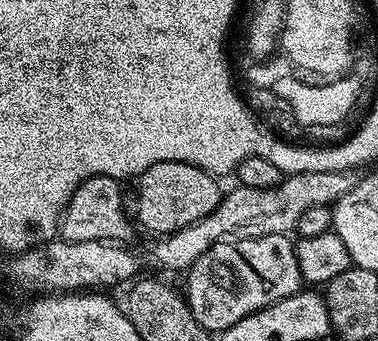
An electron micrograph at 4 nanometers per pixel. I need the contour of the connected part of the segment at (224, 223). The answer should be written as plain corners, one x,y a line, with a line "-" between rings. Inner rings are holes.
343,169
342,171
302,171
301,173
289,173
282,180
280,180
274,187
246,187
245,185
237,184
236,189
232,189
221,196
218,207
214,207
214,211
210,211
210,215
206,215
202,219
198,219
198,223
190,223
186,227
182,227
176,233
170,233
159,238
160,241
152,249
152,257
164,269
181,269
187,271
192,268
192,264
196,262
202,255
206,255
206,251
210,247
214,247
223,241
241,241
242,239
254,239
255,237
265,237
266,235
288,235
295,230
298,218
301,217
305,211
312,210
313,207
331,207
336,204
336,201
346,195
346,191
352,191
356,184
360,182
361,174
356,169

